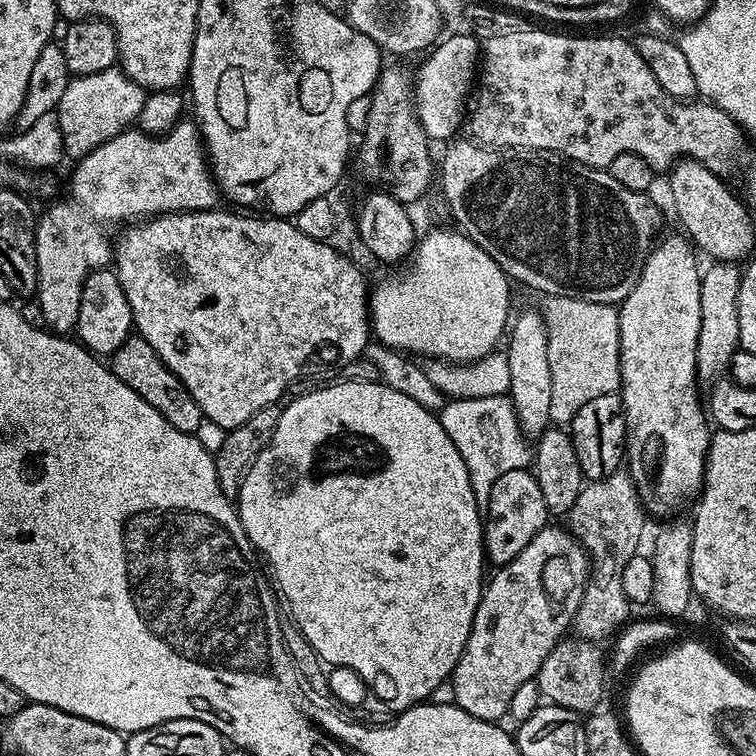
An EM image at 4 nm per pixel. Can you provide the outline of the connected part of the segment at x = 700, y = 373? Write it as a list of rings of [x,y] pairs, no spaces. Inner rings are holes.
[[[712,262],[700,278],[700,329],[696,351],[697,381],[716,382],[728,372],[728,364],[740,347],[738,334],[738,290],[741,269],[732,262]]]

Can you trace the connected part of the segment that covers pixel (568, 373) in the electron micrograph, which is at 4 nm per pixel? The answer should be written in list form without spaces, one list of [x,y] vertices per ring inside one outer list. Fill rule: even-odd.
[[[549,296],[543,302],[550,354],[550,421],[568,426],[586,402],[602,394],[619,393],[620,313],[613,305],[569,296]]]

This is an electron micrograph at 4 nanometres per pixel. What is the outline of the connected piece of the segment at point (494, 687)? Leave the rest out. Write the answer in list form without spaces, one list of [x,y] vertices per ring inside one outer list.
[[[546,526],[541,532],[534,534],[534,538],[530,538],[530,546],[526,546],[526,550],[522,550],[522,554],[518,554],[518,558],[514,558],[509,564],[499,565],[493,571],[496,573],[493,576],[491,573],[490,579],[483,585],[470,638],[466,638],[466,646],[450,677],[454,690],[452,703],[474,718],[503,721],[508,716],[510,701],[518,691],[518,686],[522,686],[522,682],[527,680],[535,680],[550,650],[554,650],[559,640],[565,639],[567,632],[564,631],[573,627],[576,612],[584,597],[584,585],[590,575],[590,561],[588,553],[571,531],[563,527],[552,527]]]

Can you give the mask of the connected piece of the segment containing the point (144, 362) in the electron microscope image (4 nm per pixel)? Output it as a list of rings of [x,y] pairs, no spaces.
[[[139,334],[129,336],[128,340],[122,342],[122,346],[118,346],[118,350],[112,353],[110,367],[119,380],[126,382],[126,386],[130,386],[134,394],[138,394],[138,398],[146,398],[146,402],[150,402],[150,406],[154,406],[154,410],[158,410],[158,414],[162,414],[162,418],[170,422],[170,426],[183,432],[199,433],[200,424],[205,423],[205,418],[198,402],[190,398],[190,390],[182,386],[180,379],[168,369],[166,362],[162,362],[162,358],[154,354],[154,346],[150,346],[150,342],[143,340]]]

